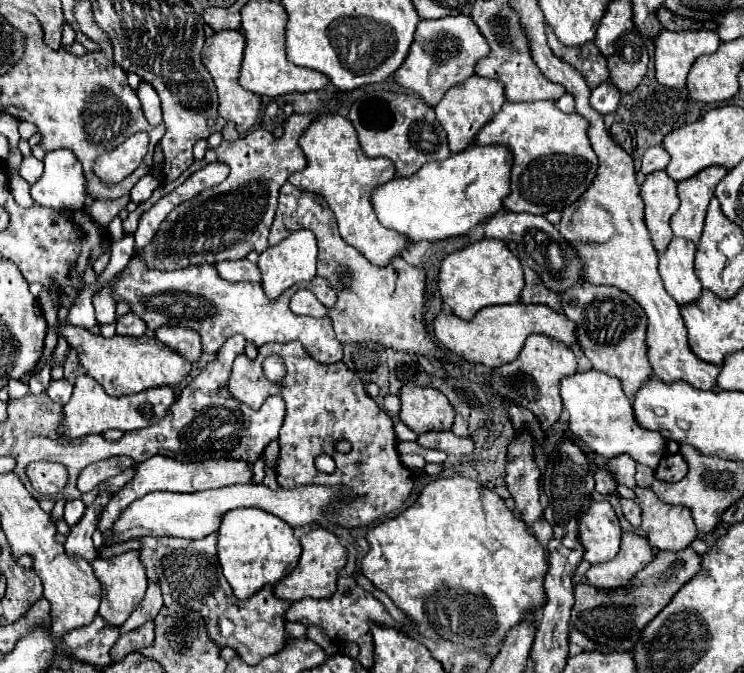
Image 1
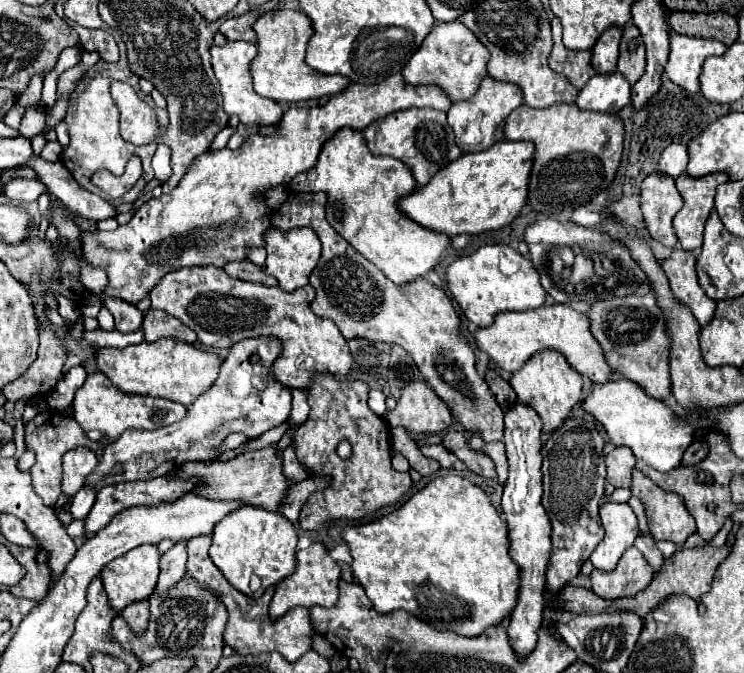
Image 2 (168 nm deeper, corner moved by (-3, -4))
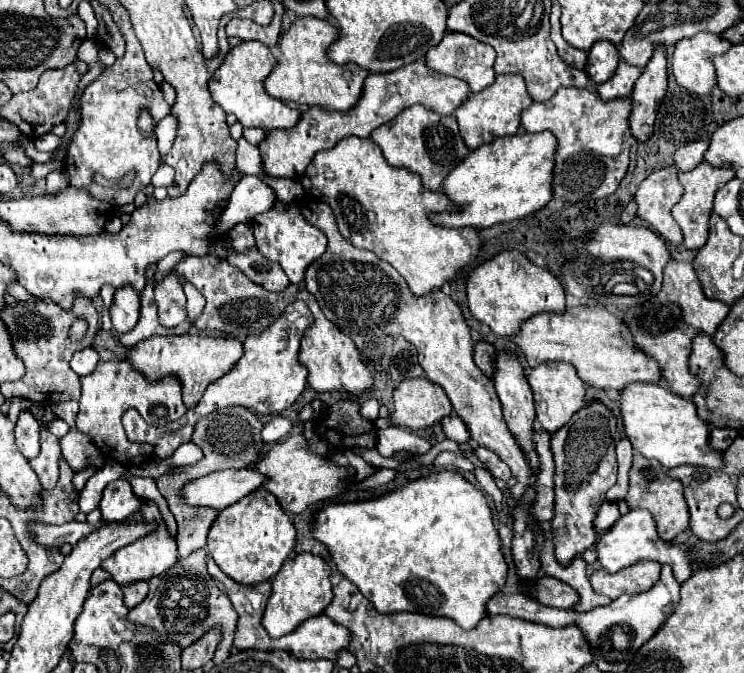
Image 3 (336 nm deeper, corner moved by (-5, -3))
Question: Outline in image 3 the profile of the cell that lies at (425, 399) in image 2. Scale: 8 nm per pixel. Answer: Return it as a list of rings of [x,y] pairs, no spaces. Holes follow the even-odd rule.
[[[427,378],[403,380],[395,390],[395,410],[389,418],[377,418],[377,428],[405,426],[409,430],[431,428],[453,412],[445,390]]]

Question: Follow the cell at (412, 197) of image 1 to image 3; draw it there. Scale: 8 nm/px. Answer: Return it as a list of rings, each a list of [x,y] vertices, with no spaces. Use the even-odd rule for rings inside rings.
[[[523,132],[497,138],[487,146],[479,146],[449,172],[441,186],[441,192],[451,200],[455,210],[435,212],[429,220],[439,226],[471,226],[481,230],[495,224],[507,224],[541,210],[551,200],[553,156],[555,136],[551,132]]]

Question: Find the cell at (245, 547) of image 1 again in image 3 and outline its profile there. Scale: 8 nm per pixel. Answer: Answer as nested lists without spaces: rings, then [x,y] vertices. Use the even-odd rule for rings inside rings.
[[[257,490],[257,492],[247,494],[239,502],[227,506],[223,512],[219,512],[219,516],[213,522],[209,536],[207,536],[207,552],[229,578],[237,580],[239,584],[251,586],[251,584],[261,584],[263,580],[271,580],[281,570],[283,562],[287,562],[287,558],[295,550],[295,536],[297,536],[295,526],[293,526],[291,518],[279,506],[277,498],[265,490]]]

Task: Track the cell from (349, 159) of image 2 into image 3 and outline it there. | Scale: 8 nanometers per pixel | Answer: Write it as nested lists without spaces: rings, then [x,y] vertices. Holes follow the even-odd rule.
[[[347,136],[335,148],[317,152],[299,182],[303,184],[303,190],[307,194],[331,206],[343,238],[347,238],[355,248],[369,250],[381,260],[389,262],[405,278],[415,296],[423,296],[433,288],[441,288],[443,282],[453,280],[457,270],[469,264],[479,252],[481,240],[475,228],[441,228],[427,220],[429,212],[441,212],[453,208],[453,204],[441,192],[431,192],[423,188],[419,174],[407,168],[387,164],[379,146],[371,138]]]

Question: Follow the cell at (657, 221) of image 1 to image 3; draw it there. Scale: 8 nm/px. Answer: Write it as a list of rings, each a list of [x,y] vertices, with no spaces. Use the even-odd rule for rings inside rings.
[[[669,166],[649,174],[635,192],[639,206],[637,216],[651,224],[651,228],[669,244],[681,244],[681,228],[671,216],[671,208],[683,196],[683,186],[677,180],[677,168]]]

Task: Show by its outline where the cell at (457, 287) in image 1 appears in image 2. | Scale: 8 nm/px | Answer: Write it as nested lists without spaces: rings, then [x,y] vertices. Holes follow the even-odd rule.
[[[485,245],[481,249],[477,249],[473,255],[457,259],[449,271],[447,271],[447,283],[449,283],[449,291],[453,293],[455,301],[459,303],[461,311],[465,313],[465,317],[473,323],[477,323],[479,327],[489,327],[495,321],[495,315],[501,311],[529,311],[529,309],[537,309],[541,305],[545,305],[545,289],[539,283],[539,273],[533,267],[533,263],[529,259],[525,259],[519,251],[507,247],[507,245]]]

